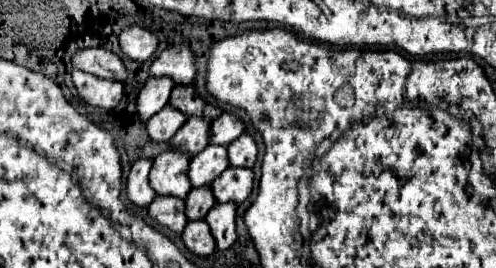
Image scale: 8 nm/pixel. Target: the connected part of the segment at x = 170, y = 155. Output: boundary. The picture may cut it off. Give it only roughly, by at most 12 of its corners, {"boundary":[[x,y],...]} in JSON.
{"boundary":[[156,156],[150,186],[156,196],[186,198],[190,156]]}

